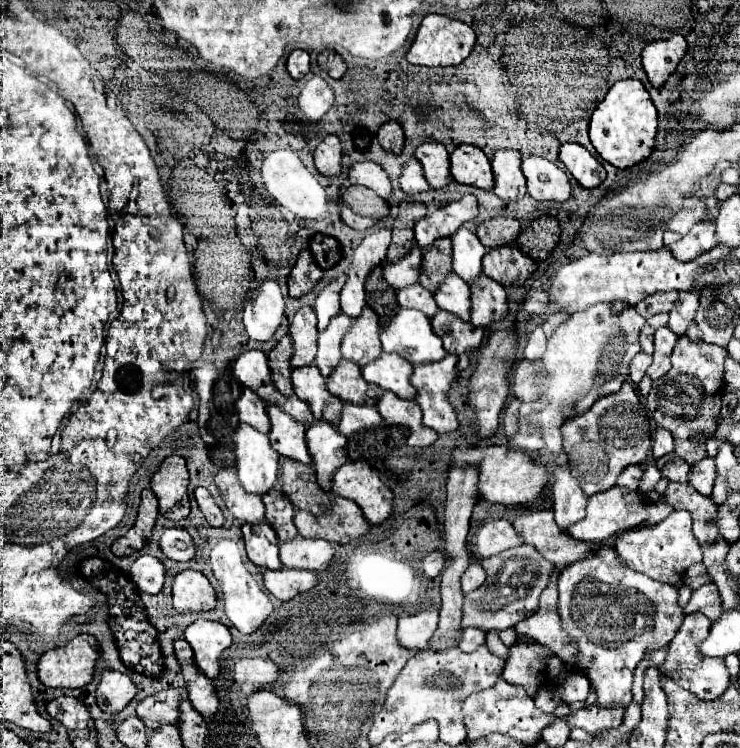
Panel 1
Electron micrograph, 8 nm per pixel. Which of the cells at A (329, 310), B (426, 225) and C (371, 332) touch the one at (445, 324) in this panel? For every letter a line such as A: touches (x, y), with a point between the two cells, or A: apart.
A: apart
B: apart
C: apart

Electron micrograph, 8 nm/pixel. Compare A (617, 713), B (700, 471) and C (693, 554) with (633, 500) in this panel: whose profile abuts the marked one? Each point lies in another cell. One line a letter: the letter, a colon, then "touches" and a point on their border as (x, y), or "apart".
A: apart
B: apart
C: touches (630, 529)

